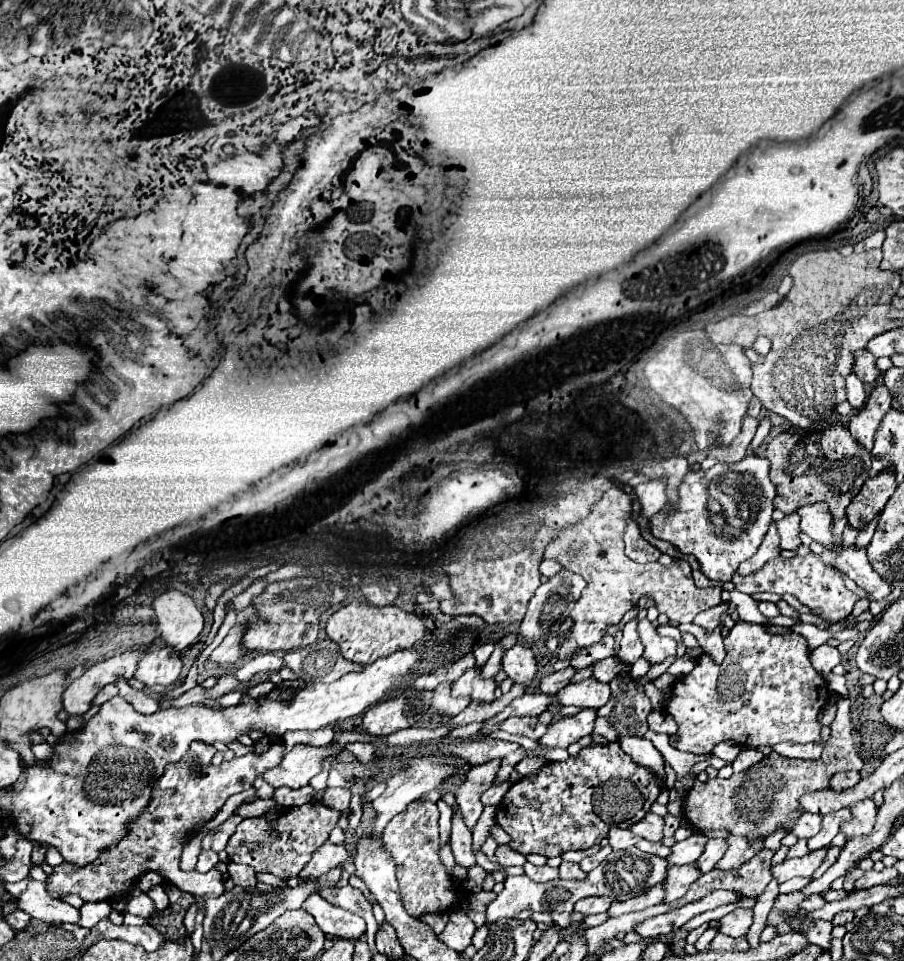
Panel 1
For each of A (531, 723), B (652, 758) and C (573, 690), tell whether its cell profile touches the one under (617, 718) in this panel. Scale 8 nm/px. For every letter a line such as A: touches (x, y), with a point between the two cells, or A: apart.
A: apart
B: touches (631, 736)
C: touches (609, 697)

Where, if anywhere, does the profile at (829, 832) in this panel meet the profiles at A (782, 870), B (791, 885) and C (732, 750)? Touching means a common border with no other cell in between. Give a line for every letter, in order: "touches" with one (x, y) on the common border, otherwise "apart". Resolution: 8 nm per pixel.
A: touches (818, 848)
B: apart
C: apart

